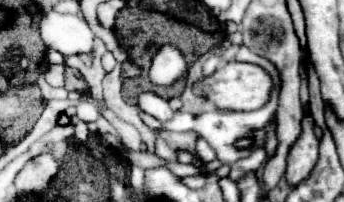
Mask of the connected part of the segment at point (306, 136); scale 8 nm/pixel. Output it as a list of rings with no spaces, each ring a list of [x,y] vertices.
[[[304,114],[302,134],[290,146],[290,152],[286,156],[286,162],[288,162],[286,180],[292,186],[306,180],[308,174],[312,172],[316,160],[318,160],[318,138],[314,136],[314,118],[310,114]]]

